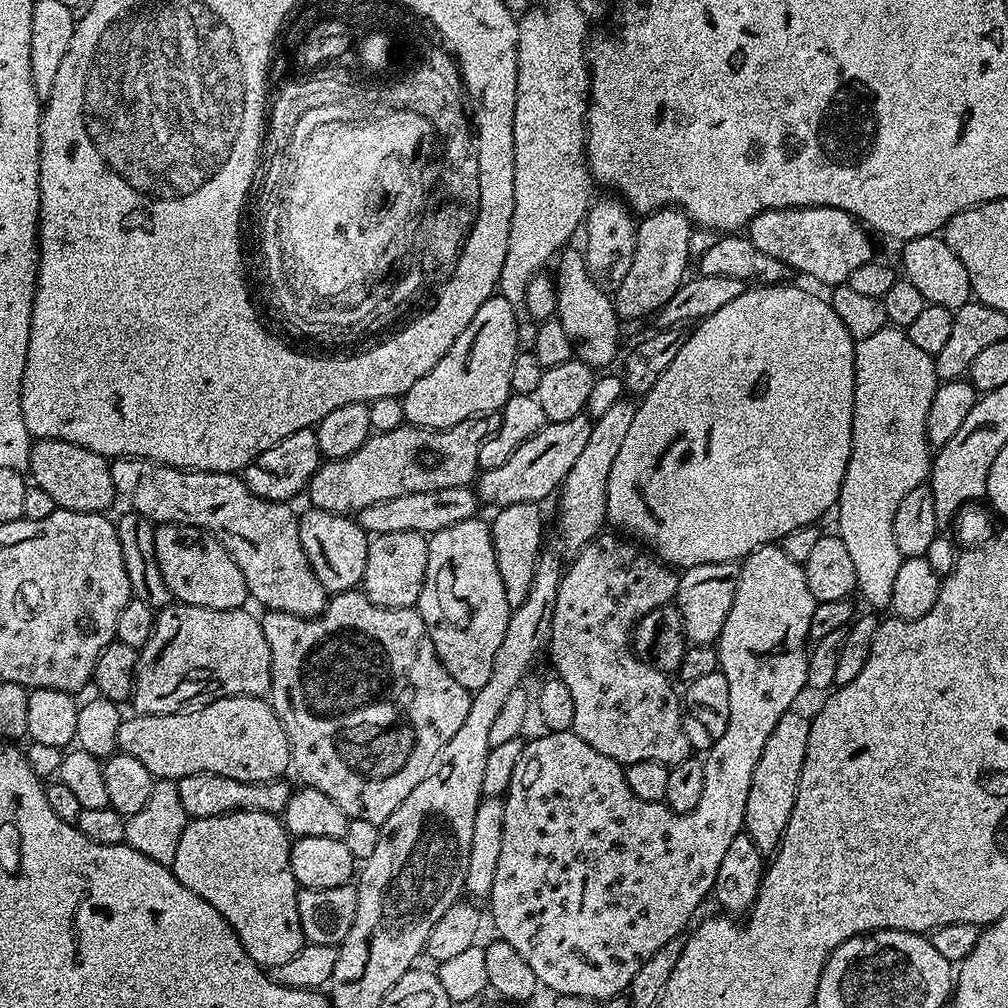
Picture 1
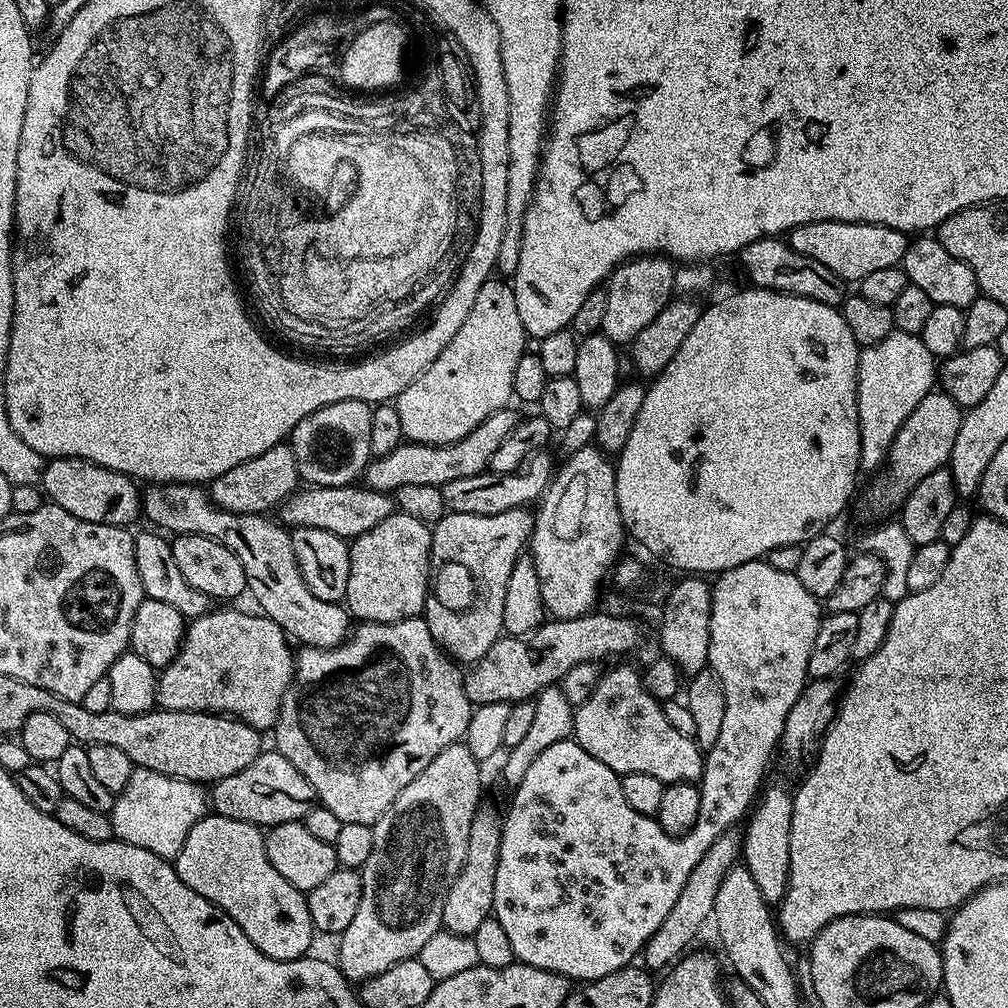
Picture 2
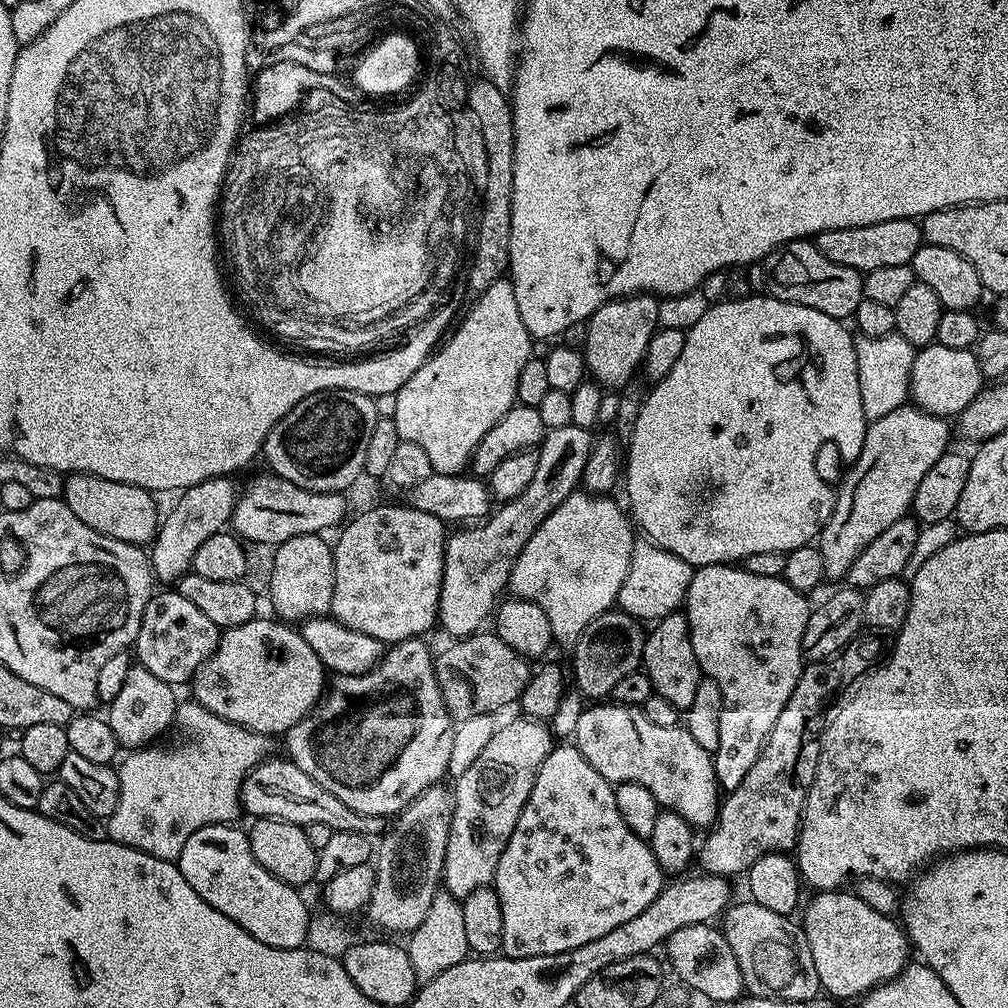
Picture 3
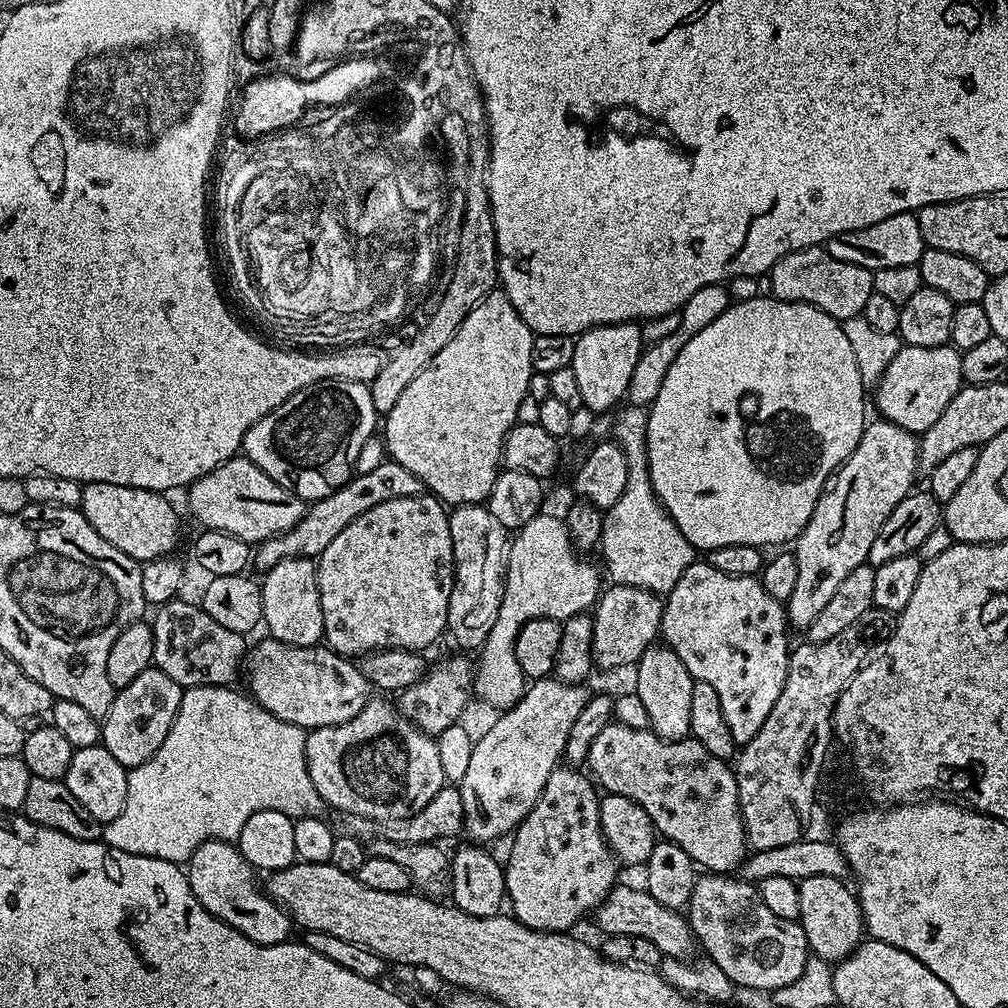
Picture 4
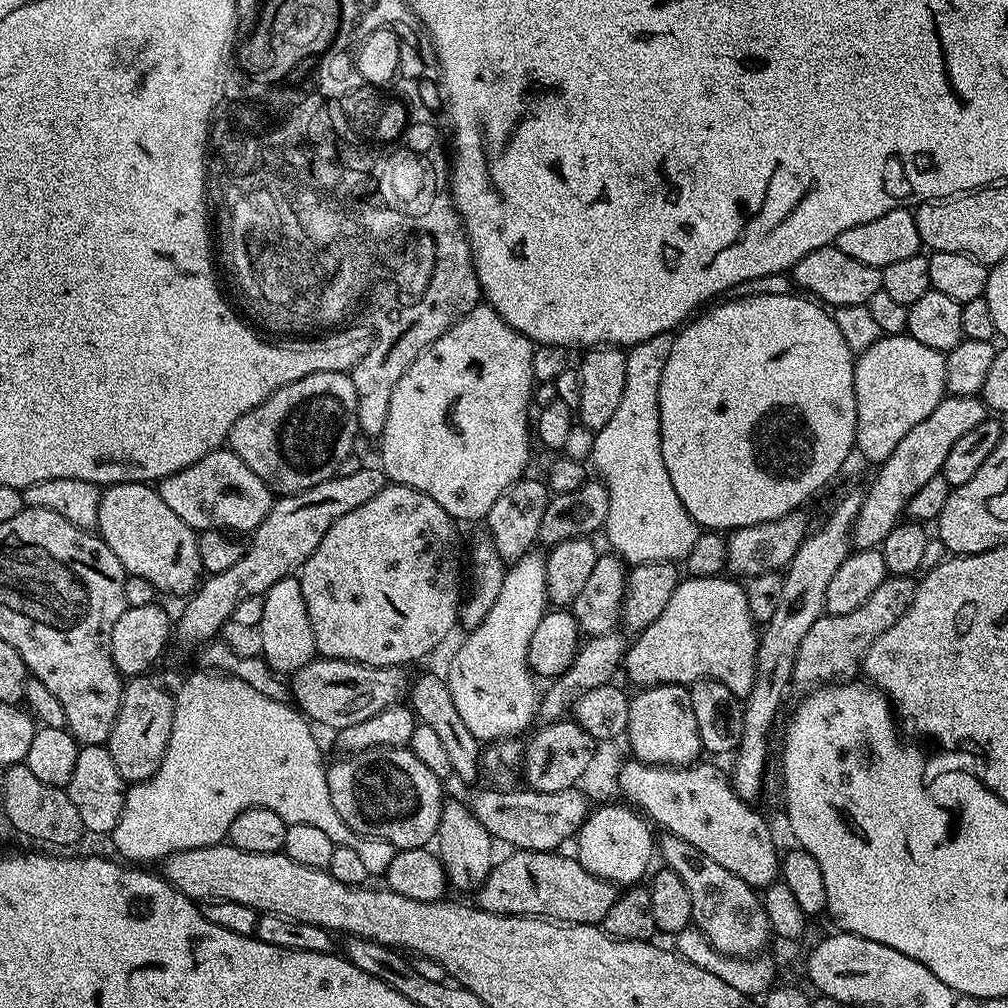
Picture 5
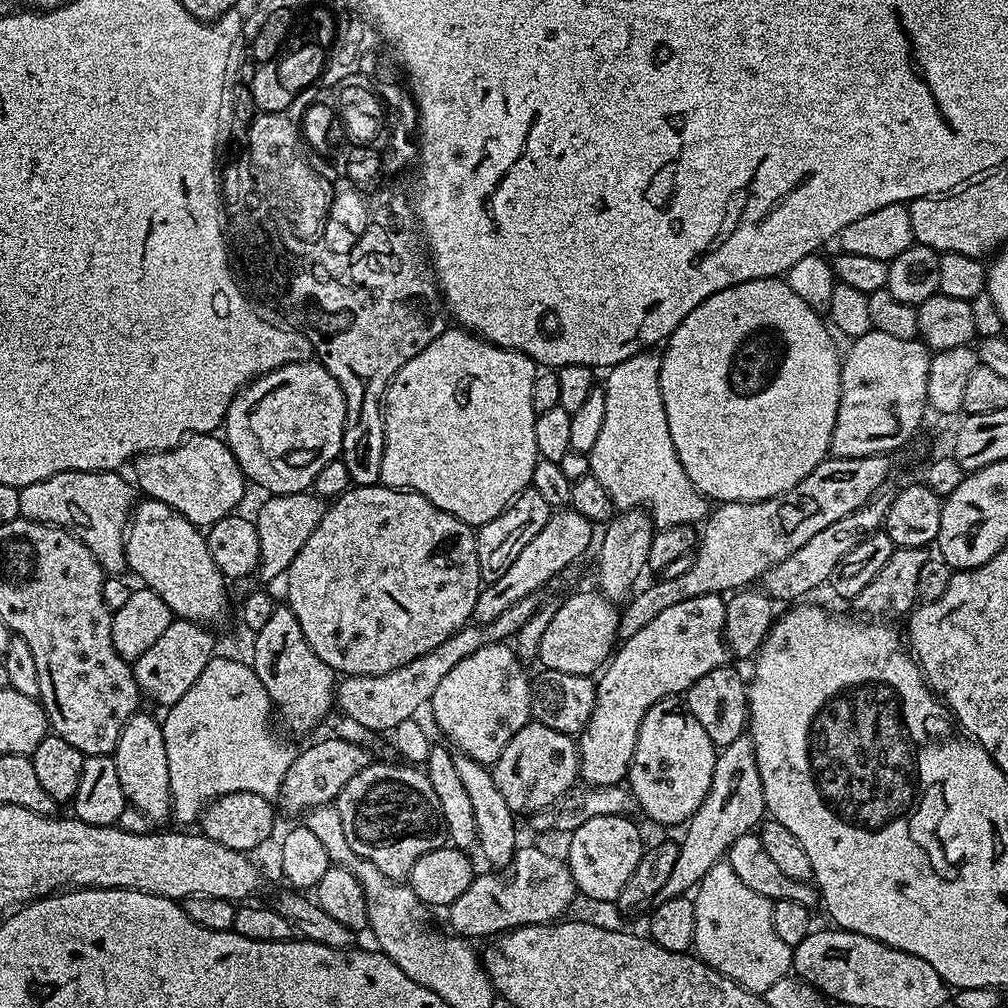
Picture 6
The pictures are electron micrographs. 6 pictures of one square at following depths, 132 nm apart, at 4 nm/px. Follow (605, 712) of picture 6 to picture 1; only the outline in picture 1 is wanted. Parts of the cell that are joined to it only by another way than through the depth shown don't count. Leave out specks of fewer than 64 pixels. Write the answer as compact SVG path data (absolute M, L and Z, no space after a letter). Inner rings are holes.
M779 543L764 544L744 557L740 564L740 577L734 590L734 606L726 614L726 626L714 647L720 659L719 671L730 686L730 723L726 726L726 735L740 748L740 752L762 752L766 738L778 726L782 714L793 711L800 691L805 691L808 683L808 654L810 641L810 618L814 618L816 599L806 586L804 566L794 562L794 558L784 553Z

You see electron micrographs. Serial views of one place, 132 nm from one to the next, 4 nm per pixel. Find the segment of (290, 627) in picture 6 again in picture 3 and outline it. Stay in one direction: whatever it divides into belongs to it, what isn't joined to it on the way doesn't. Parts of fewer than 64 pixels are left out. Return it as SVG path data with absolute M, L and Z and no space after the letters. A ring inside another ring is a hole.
M298 534L275 545L272 573L268 576L268 596L277 617L284 622L303 622L314 616L327 616L334 598L333 545L320 534Z

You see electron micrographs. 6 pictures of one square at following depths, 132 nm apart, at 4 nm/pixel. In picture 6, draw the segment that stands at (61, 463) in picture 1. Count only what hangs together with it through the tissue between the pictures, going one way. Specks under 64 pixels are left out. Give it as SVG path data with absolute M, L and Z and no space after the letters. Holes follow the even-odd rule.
M147 498L141 501L135 505L124 537L127 567L140 575L143 587L154 590L170 606L173 617L197 622L218 619L228 604L229 585L214 566L214 558L210 558L205 533L166 502Z

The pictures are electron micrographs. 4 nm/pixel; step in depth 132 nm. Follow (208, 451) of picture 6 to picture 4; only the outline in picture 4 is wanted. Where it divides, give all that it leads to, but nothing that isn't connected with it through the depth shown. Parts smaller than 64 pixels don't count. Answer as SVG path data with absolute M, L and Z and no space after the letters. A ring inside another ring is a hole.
M243 454L233 456L210 474L192 481L187 485L187 492L188 508L201 524L201 529L234 534L234 538L242 538L249 546L259 545L261 540L269 540L279 532L290 530L306 511L305 501L278 486L274 478L258 470L258 466Z

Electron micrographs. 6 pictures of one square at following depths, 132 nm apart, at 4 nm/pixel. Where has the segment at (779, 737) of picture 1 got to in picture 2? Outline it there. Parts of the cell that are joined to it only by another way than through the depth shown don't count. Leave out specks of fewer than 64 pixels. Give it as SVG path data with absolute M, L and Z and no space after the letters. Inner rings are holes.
M782 785L765 787L759 793L742 831L742 863L750 870L762 898L770 906L779 905L786 894L790 874L790 826L793 793Z

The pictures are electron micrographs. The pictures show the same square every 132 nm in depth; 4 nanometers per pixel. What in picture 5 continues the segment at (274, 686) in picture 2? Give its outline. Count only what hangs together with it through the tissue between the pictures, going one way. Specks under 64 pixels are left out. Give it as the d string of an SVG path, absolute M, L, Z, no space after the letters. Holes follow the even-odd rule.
M317 658L291 677L292 699L313 725L325 724L331 730L339 730L366 722L366 718L374 718L374 714L401 703L410 692L410 676L404 672L407 671L400 666L375 668L353 660Z

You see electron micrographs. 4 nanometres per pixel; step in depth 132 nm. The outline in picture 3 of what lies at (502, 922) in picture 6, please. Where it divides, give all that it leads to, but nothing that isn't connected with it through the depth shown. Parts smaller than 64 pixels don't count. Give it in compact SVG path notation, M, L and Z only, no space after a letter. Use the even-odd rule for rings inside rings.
M706 923L674 930L666 941L667 963L670 968L672 963L673 970L680 975L681 985L687 986L695 995L697 992L705 996L706 1001L724 1003L737 1000L746 992L742 970L738 970L738 958L734 958L734 950L730 950L730 942L726 942L723 931L712 927L716 926Z

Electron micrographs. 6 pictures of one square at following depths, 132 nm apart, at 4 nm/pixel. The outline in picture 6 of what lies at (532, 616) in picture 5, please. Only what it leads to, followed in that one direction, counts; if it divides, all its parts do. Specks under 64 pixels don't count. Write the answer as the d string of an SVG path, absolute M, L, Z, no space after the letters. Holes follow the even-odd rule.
M507 643L487 644L482 650L474 650L474 654L462 658L462 662L438 682L438 690L434 690L430 701L432 716L463 755L491 766L502 754L506 742L529 724L532 684L524 668Z

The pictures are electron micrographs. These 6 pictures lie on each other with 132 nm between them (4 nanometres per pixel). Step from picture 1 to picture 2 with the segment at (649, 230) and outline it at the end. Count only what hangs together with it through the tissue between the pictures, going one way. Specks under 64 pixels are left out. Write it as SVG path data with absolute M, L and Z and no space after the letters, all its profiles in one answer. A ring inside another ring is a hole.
M659 254L633 256L613 270L606 281L608 293L603 293L606 315L602 317L600 332L617 346L631 345L634 338L649 322L654 322L662 309L674 298L674 274L676 268L669 257Z

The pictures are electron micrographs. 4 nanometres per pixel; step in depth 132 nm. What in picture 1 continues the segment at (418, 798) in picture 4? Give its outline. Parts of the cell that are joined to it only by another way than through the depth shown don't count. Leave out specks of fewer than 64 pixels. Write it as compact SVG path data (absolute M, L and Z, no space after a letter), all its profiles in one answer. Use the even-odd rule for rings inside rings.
M353 590L350 592L337 592L329 599L328 605L320 611L319 616L305 618L286 614L285 612L265 611L259 617L262 626L262 634L266 634L266 643L270 645L270 678L272 679L272 690L270 693L270 703L272 709L278 714L282 726L286 730L286 738L290 742L290 754L292 762L291 771L300 775L301 785L322 790L326 798L330 798L334 803L348 815L349 820L361 820L362 822L374 822L384 824L402 802L406 802L410 790L426 778L438 750L454 738L454 734L462 726L462 721L466 719L466 713L470 710L472 693L467 692L442 666L438 654L434 650L434 642L430 642L430 634L426 630L426 622L422 622L419 611L415 607L411 608L383 608L370 598L364 595L363 591Z

